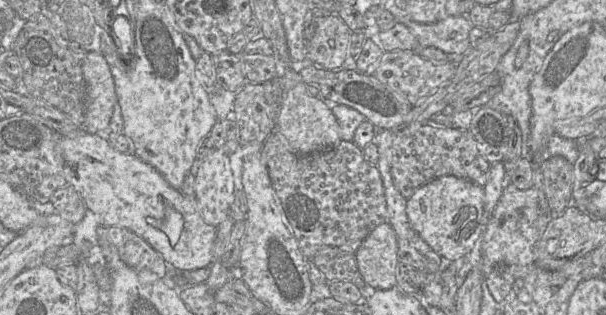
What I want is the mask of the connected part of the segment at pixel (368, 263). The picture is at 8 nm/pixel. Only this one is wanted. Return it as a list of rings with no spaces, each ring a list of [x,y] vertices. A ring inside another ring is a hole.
[[[387,222],[378,225],[355,252],[358,273],[376,290],[397,285],[398,237]]]

